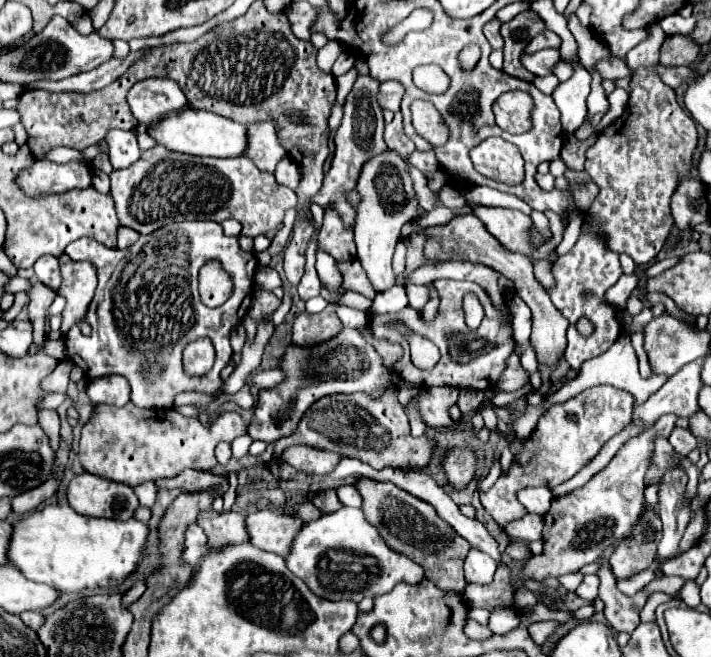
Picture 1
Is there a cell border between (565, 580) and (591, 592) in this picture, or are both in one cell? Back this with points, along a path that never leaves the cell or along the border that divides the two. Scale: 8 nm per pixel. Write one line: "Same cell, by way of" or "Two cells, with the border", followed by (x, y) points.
Two cells, with the border (573, 594), (577, 590), (577, 587), (579, 587), (579, 585), (581, 584), (581, 581), (583, 580), (584, 576)

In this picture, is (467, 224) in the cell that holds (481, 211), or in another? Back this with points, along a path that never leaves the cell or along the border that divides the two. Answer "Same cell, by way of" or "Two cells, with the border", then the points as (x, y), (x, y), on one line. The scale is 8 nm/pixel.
Two cells, with the border (472, 213), (482, 221), (482, 224), (491, 232), (491, 235), (496, 237), (507, 249), (519, 253), (523, 252), (530, 258)

